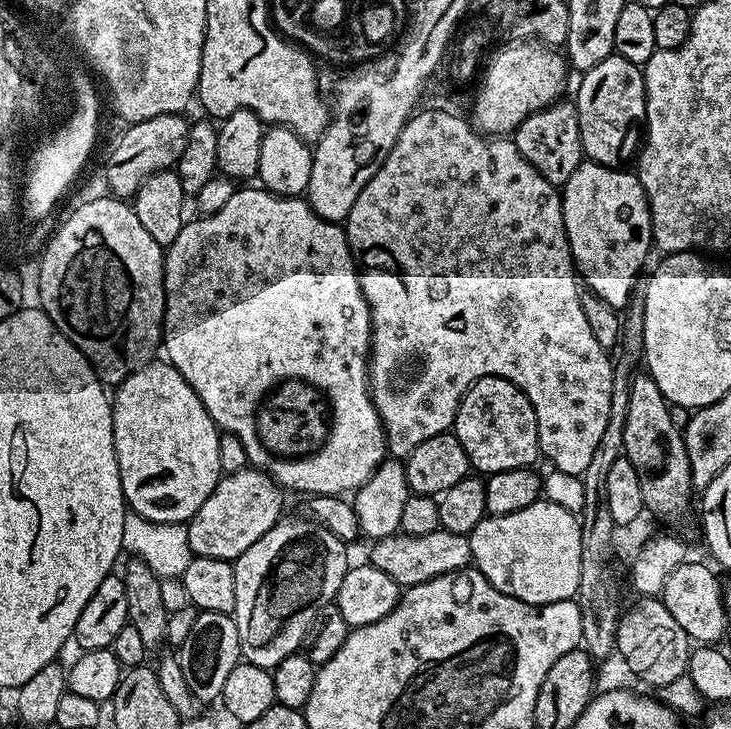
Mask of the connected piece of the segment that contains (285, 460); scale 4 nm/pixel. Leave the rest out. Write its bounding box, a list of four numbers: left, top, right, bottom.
[162,186,389,496]

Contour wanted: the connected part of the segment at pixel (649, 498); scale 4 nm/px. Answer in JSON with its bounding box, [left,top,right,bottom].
[622,374,694,524]

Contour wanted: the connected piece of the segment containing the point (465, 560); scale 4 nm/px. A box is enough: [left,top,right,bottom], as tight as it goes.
[370,530,472,586]

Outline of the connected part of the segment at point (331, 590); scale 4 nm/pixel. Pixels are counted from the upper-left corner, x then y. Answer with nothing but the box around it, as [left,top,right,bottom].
[234,518,350,670]

